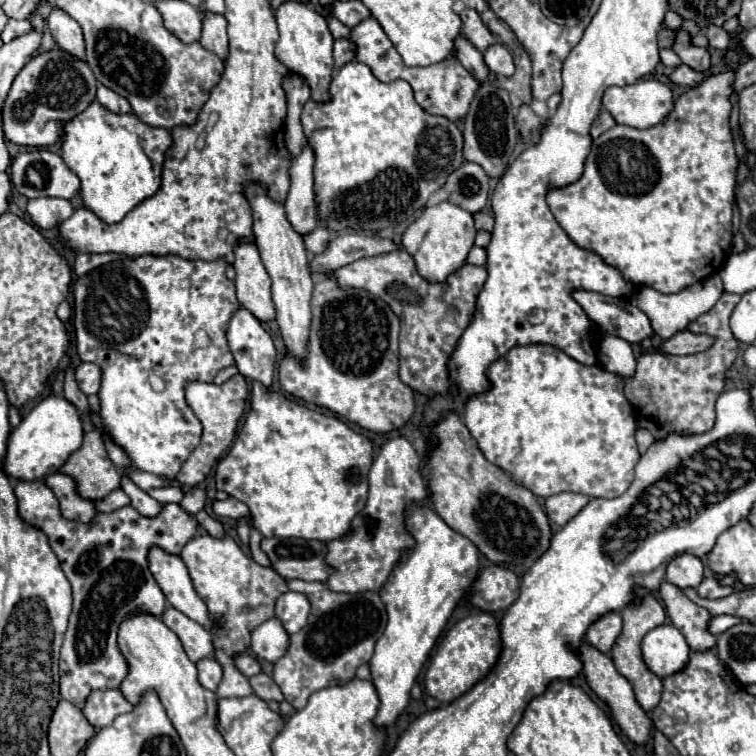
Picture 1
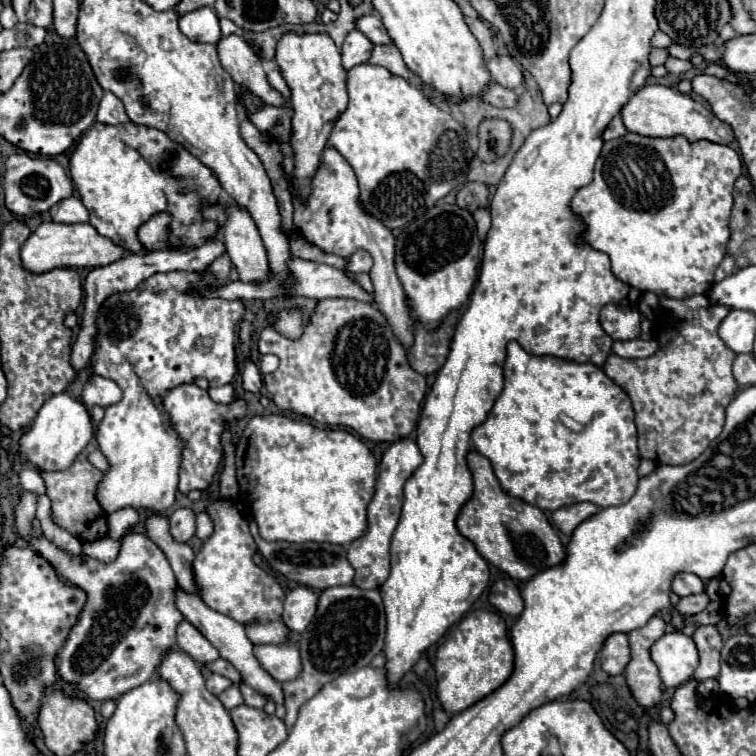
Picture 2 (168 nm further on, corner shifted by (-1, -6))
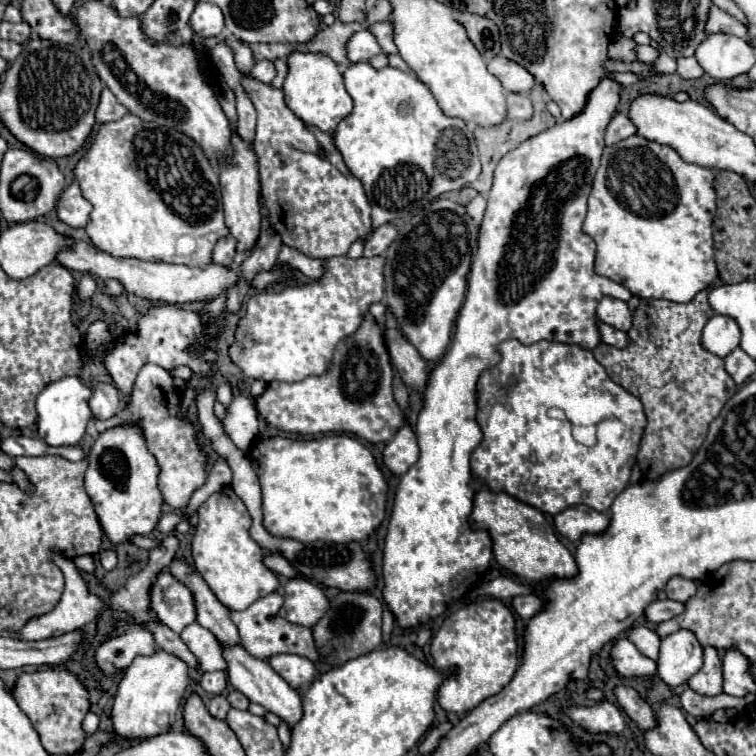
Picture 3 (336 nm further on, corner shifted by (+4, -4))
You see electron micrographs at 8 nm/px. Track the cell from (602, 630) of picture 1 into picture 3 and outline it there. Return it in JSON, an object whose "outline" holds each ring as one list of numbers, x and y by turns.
{"outline":[[619,639,611,651,613,665,623,677,651,677,657,673,657,663,637,651,629,639]]}

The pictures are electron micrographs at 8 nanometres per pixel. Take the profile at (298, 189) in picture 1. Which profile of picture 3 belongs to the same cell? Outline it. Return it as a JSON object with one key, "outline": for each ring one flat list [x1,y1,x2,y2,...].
{"outline":[[293,53,287,57,287,63,289,63,289,73,287,73,287,79,283,85,287,107,299,119,303,119,307,125,333,133,337,129,339,121,343,121,353,109,353,99,345,91,343,75,339,73,337,65,329,57,319,55,319,53,317,55]]}

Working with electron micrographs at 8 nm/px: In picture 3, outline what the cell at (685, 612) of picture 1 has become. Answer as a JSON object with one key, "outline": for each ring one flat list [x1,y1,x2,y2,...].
{"outline":[[705,647,705,663,703,667,689,679,689,689,699,695,715,697,723,693,723,679,721,679,721,659,715,649]]}

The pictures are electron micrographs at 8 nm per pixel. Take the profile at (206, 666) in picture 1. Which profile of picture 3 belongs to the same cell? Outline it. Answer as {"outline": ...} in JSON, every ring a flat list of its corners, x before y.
{"outline":[[211,671,211,673,203,673,201,677,201,687,209,693,209,695,221,695,227,689,227,673,225,671]]}

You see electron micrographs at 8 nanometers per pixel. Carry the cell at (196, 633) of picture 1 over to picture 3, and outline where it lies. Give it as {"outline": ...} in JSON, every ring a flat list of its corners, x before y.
{"outline":[[199,623,187,625,181,631,181,639,189,647,189,651,197,657,197,663,199,663,201,671,227,669,227,663,223,659,221,643,217,641,217,637,209,629,201,627]]}

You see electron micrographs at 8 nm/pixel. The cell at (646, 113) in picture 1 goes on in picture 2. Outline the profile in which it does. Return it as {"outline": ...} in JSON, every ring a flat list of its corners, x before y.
{"outline":[[646,85,638,89,630,101,620,111,624,127,632,133,644,135,644,137,674,137,674,135,686,135,690,141,698,139,710,139,714,143,732,143,734,133,728,123,722,123,716,119,706,107,696,103,692,97,664,87,664,85]]}

